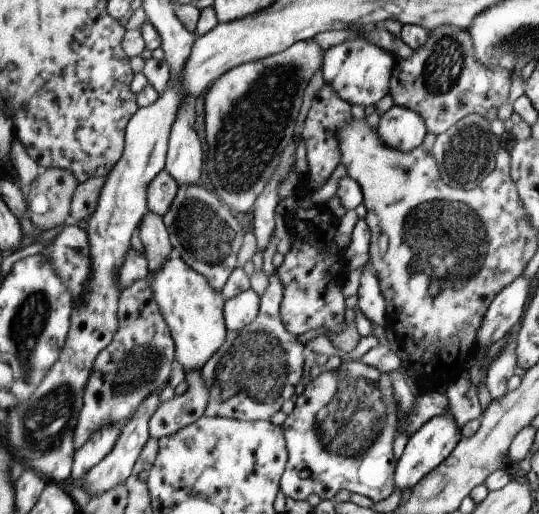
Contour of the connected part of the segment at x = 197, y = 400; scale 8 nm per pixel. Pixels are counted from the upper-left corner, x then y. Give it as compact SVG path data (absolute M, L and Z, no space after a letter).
M200 371L185 373L188 387L183 394L173 395L171 400L160 402L148 420L148 436L159 440L189 426L204 414L208 392L200 377Z

